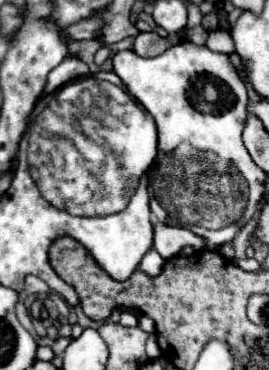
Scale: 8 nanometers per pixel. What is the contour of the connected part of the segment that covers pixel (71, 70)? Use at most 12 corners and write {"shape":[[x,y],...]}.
{"shape":[[80,57],[64,59],[50,71],[44,93],[88,75]]}

